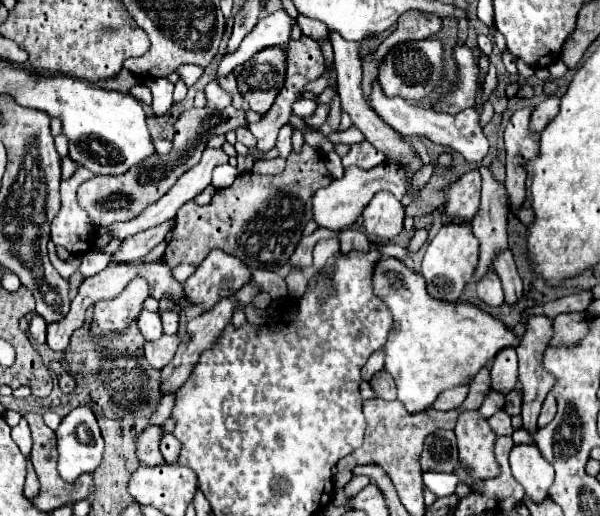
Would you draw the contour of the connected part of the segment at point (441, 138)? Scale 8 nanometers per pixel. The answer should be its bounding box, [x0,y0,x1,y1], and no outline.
[370,82,488,162]

